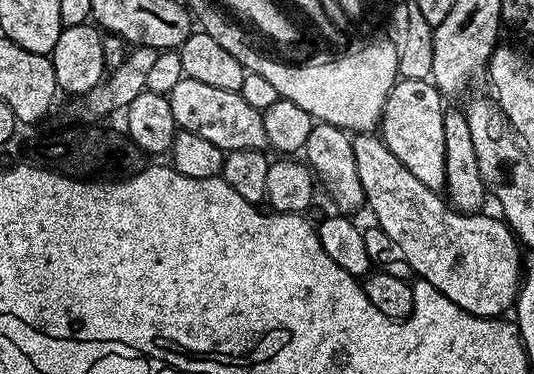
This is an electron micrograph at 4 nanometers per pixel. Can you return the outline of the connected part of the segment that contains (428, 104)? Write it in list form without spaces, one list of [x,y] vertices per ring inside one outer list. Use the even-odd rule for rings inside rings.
[[[397,80],[386,101],[382,122],[378,129],[382,140],[398,159],[415,175],[422,179],[426,187],[437,191],[445,188],[444,172],[446,171],[446,138],[442,135],[442,119],[446,108],[445,98],[439,89],[427,81]]]

